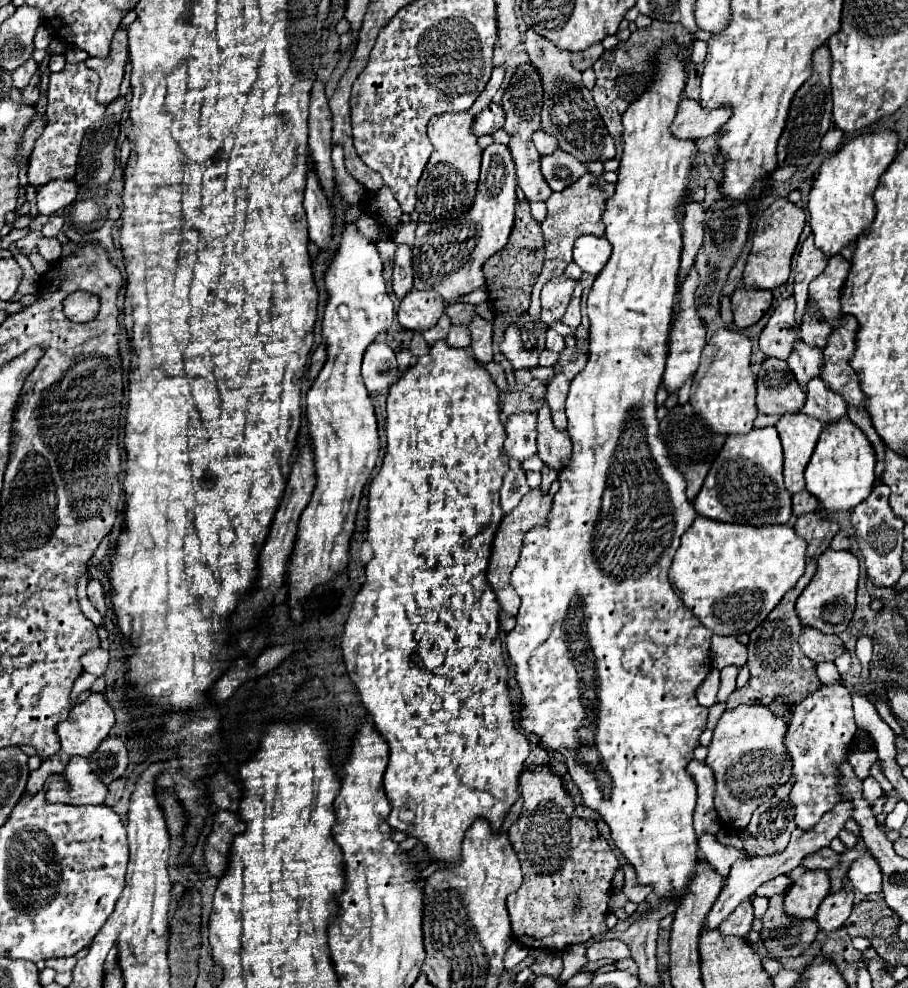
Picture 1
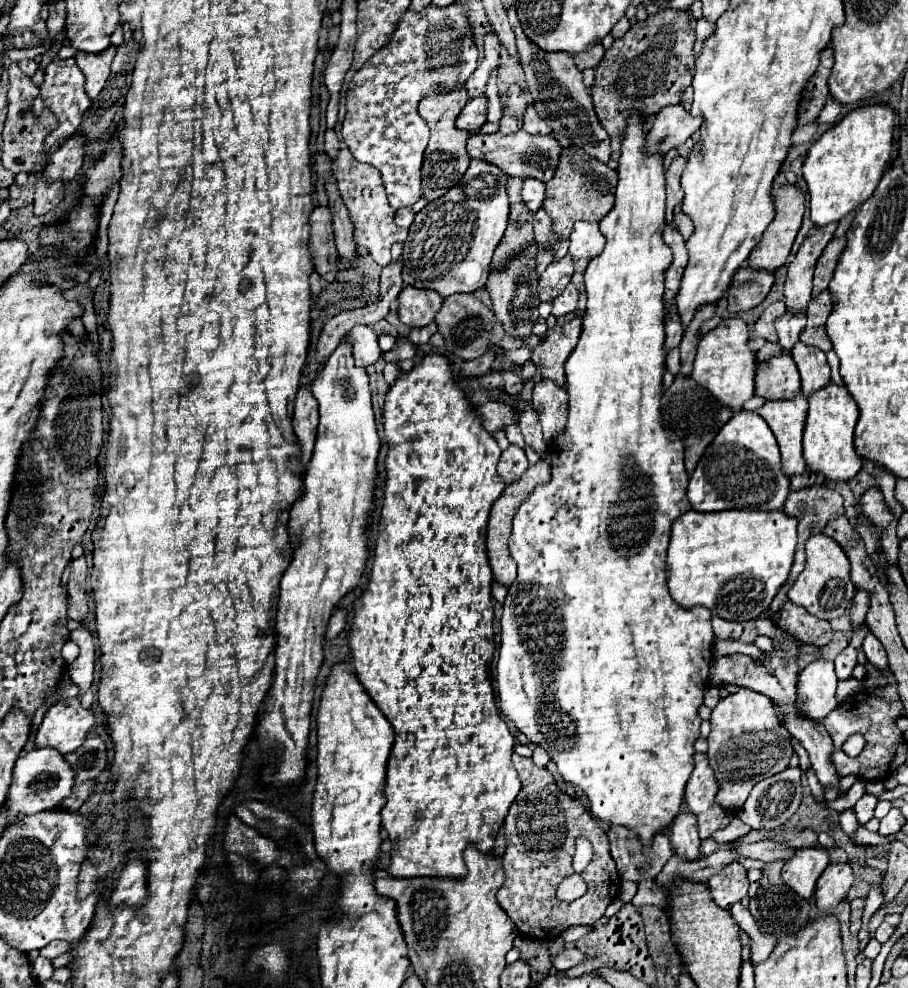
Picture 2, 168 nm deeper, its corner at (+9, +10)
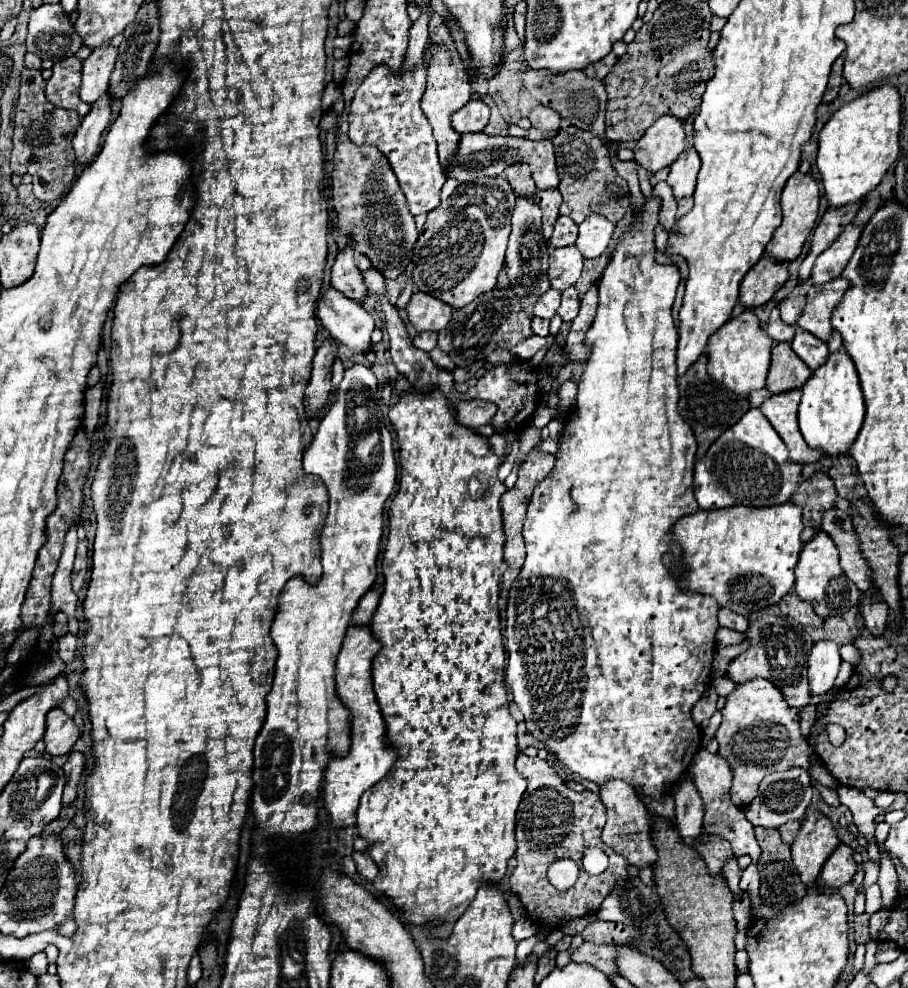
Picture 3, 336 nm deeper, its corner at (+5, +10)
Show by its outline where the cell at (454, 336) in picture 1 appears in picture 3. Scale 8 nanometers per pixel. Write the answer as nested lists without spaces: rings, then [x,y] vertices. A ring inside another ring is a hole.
[[[434,348],[434,350],[430,352],[430,358],[432,358],[432,362],[434,362],[438,368],[442,368],[442,370],[454,370],[454,368],[456,368],[454,362],[452,362],[448,356],[444,356],[444,352],[438,352],[438,348]]]

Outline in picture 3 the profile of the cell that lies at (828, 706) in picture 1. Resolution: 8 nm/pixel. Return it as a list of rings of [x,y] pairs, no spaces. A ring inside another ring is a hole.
[[[820,640],[812,646],[808,658],[808,680],[812,696],[822,696],[834,688],[834,680],[840,668],[840,654],[836,642]]]

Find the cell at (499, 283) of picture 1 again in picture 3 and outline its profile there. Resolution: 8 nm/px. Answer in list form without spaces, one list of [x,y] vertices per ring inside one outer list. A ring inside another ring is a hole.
[[[516,162],[516,164],[510,164],[506,170],[506,180],[510,182],[512,190],[518,194],[518,196],[532,196],[536,192],[536,184],[532,180],[532,170],[526,162]]]

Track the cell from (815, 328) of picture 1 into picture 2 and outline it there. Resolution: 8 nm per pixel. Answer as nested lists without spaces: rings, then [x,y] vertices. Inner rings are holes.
[[[828,224],[826,228],[816,228],[808,234],[808,238],[802,242],[794,262],[788,268],[788,278],[784,284],[784,302],[788,312],[792,314],[804,314],[808,302],[812,300],[812,272],[816,266],[816,260],[820,258],[826,244],[832,240],[836,230],[836,224]]]

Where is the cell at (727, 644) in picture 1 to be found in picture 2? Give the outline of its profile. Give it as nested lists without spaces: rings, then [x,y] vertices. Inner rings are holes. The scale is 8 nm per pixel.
[[[714,616],[712,618],[712,630],[714,630],[714,636],[718,640],[738,640],[742,634],[742,624],[740,622],[728,622],[728,620]]]

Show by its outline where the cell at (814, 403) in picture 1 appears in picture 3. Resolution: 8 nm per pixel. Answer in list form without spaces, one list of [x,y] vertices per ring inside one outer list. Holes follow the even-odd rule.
[[[804,328],[796,330],[796,336],[792,340],[792,350],[808,364],[810,370],[822,366],[828,358],[828,344],[824,340],[818,340],[814,334],[806,332]]]

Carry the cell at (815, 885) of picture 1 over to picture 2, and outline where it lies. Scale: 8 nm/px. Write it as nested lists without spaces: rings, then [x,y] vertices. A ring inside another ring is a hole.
[[[798,848],[794,858],[784,864],[782,880],[798,896],[810,898],[816,888],[816,880],[828,866],[828,856],[820,848]]]

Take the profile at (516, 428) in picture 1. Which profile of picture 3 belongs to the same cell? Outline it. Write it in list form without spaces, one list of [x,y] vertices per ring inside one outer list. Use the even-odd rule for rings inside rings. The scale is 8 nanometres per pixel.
[[[468,400],[468,402],[454,402],[452,408],[456,410],[456,422],[466,428],[478,428],[482,424],[490,424],[492,416],[496,414],[494,404],[484,400]]]

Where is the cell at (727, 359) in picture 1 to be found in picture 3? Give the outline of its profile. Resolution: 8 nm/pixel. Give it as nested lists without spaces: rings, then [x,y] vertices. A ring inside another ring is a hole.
[[[752,310],[742,312],[740,316],[726,322],[714,336],[708,340],[708,372],[714,376],[714,380],[720,380],[738,394],[750,394],[752,390],[764,388],[768,364],[770,364],[770,352],[774,348],[774,340],[762,330],[758,316]]]

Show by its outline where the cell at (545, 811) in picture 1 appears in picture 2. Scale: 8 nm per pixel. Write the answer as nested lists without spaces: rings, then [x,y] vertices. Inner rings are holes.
[[[514,754],[512,762],[520,776],[522,788],[504,820],[504,836],[508,842],[504,854],[506,882],[498,890],[496,898],[520,934],[540,940],[554,940],[554,932],[558,938],[570,926],[592,926],[598,918],[602,918],[606,906],[618,896],[620,876],[608,850],[606,832],[602,830],[600,822],[584,808],[584,804],[564,794],[556,786],[552,774],[546,768],[538,768],[532,758]],[[580,836],[588,838],[594,848],[594,858],[582,872],[588,890],[574,902],[562,902],[556,898],[556,888],[564,878],[574,874],[572,856],[576,838]]]

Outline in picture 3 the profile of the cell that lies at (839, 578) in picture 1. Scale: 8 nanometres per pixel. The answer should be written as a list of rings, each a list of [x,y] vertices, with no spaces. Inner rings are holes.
[[[818,532],[802,550],[800,554],[800,562],[796,566],[796,584],[794,584],[796,594],[810,602],[816,610],[818,616],[828,618],[828,616],[840,616],[844,612],[848,612],[852,606],[858,604],[862,592],[856,588],[854,582],[850,582],[844,574],[844,570],[840,568],[838,562],[838,550],[834,548],[834,542],[830,540],[830,536],[826,536],[826,532]]]

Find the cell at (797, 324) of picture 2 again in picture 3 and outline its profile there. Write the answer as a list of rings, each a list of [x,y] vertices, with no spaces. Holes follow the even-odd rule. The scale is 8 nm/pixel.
[[[808,278],[804,284],[796,286],[796,288],[786,296],[786,300],[780,304],[782,320],[786,320],[786,324],[798,328],[798,322],[796,322],[796,320],[798,320],[802,308],[804,308],[804,296],[806,296],[806,292],[810,290],[810,286],[812,286],[812,280]],[[798,296],[802,296],[802,298],[798,298]]]

